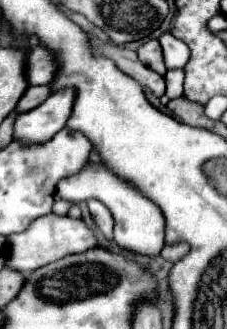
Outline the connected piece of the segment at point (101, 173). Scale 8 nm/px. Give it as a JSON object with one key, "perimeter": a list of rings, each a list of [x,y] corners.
{"perimeter":[[[103,161],[85,163],[85,167],[79,171],[79,175],[65,177],[57,183],[57,195],[61,199],[73,201],[73,203],[87,201],[87,199],[101,201],[115,219],[113,239],[123,249],[129,249],[129,251],[135,251],[141,255],[159,255],[161,247],[165,245],[165,241],[163,241],[165,217],[161,215],[159,207],[151,199],[141,195],[141,191],[137,191],[137,187],[133,187],[133,183],[121,179],[119,175],[115,175],[113,171],[107,171],[107,169],[109,167],[105,167]]]}

